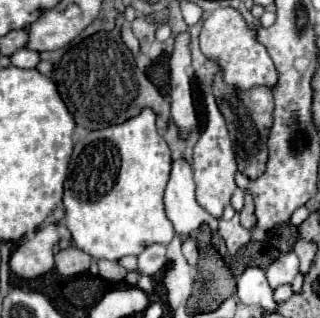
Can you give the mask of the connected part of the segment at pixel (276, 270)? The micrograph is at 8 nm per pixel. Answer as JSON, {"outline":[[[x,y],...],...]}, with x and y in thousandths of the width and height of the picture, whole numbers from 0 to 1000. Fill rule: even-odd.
{"outline":[[[919,789],[875,802],[831,846],[831,871],[838,871],[838,890],[850,909],[863,909],[875,896],[906,896],[913,877],[925,871],[925,858],[931,858],[931,808]]]}

